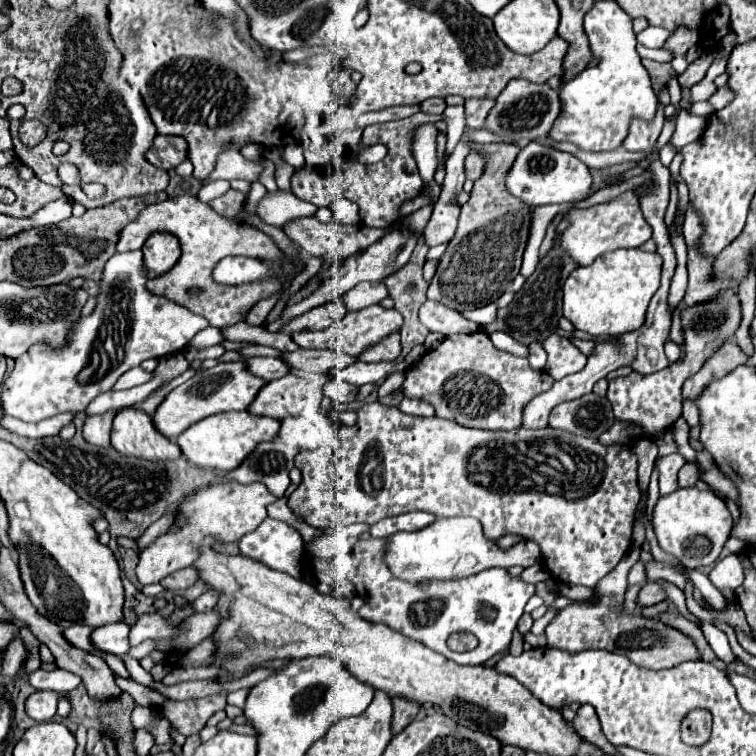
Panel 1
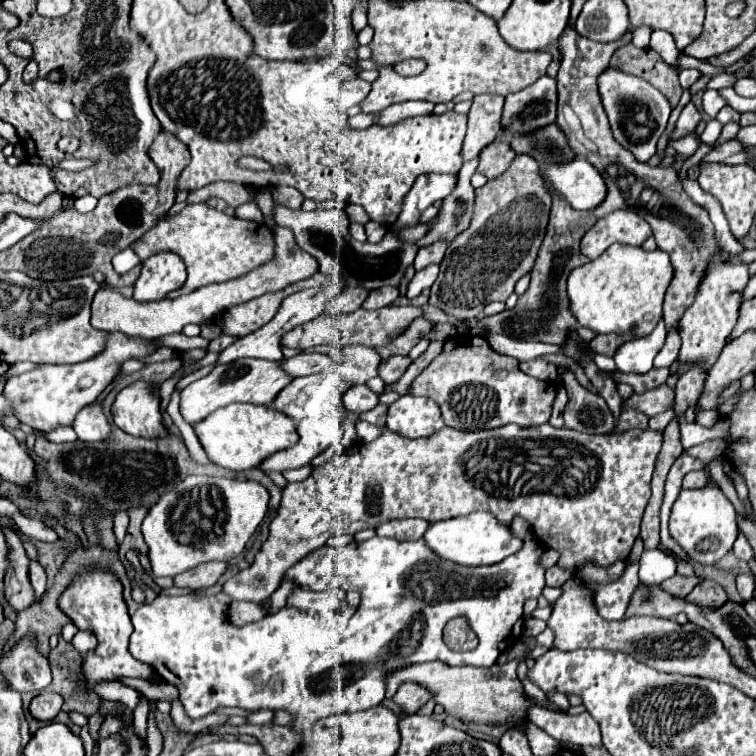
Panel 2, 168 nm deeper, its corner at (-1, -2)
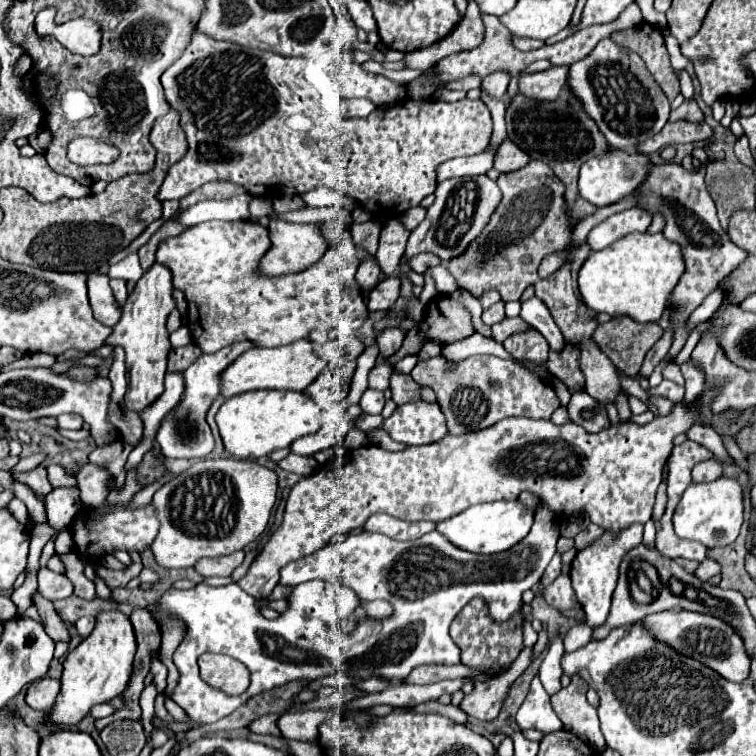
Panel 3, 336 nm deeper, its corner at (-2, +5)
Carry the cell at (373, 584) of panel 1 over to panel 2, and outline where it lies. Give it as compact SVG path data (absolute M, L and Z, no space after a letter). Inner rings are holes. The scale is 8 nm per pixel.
M532 533L526 535L524 539L524 547L516 553L516 555L510 555L508 559L504 559L504 563L496 563L492 567L460 567L456 563L448 563L446 559L440 559L438 555L434 555L432 549L428 549L426 541L424 539L418 539L418 541L396 541L396 539L390 539L390 537L372 537L372 539L366 539L366 541L352 541L350 545L346 547L340 547L340 549L334 549L334 547L320 547L316 551L312 551L310 555L306 555L304 559L300 559L296 565L292 565L284 579L288 581L294 581L298 587L306 587L306 589L312 589L312 591L324 591L324 585L334 585L334 587L340 587L340 589L346 589L346 591L358 591L361 596L361 602L356 612L349 621L346 628L341 629L335 620L336 613L342 613L342 609L335 609L334 611L320 612L304 611L302 609L296 609L296 607L282 607L276 615L266 615L264 619L260 619L258 623L248 623L244 627L238 627L230 621L230 603L232 603L232 597L226 595L226 593L218 593L218 595L184 595L184 597L172 597L172 595L158 595L152 603L144 603L138 607L138 611L134 613L134 633L130 637L130 653L142 661L142 663L148 663L154 667L154 671L168 683L176 685L178 691L180 691L180 701L184 705L184 711L190 719L200 719L200 717L206 717L210 713L214 713L219 708L224 707L238 707L246 711L258 711L263 709L272 709L272 711L278 711L278 709L288 709L290 713L294 713L296 721L292 723L292 729L296 731L302 731L304 735L310 735L312 731L312 725L322 719L322 717L328 717L328 715L336 715L336 713L344 713L344 711L362 711L362 709L368 709L368 707L376 707L380 705L380 701L384 699L384 693L386 693L386 687L384 687L384 679L388 673L400 669L400 667L408 667L408 665L416 665L416 663L426 663L426 661L442 661L446 665L476 665L476 667L488 667L488 665L494 665L498 655L508 649L510 645L514 645L520 635L522 635L522 623L524 623L524 617L522 617L522 605L526 599L530 597L540 597L542 589L544 589L544 567L540 565L540 557L542 557L542 551L544 545L540 545L540 539L536 539ZM368 543L368 545L366 545ZM424 567L440 567L438 571L438 583L436 583L436 591L432 593L432 597L426 597L424 593ZM444 577L444 581L442 581ZM444 587L444 589L442 589ZM416 597L424 597L424 599L416 599ZM311 612L321 614L321 622L318 621L317 617L312 615ZM452 617L468 617L474 633L478 635L480 643L476 649L472 651L466 651L466 653L456 653L456 651L448 651L448 647L444 645L442 641L442 629L444 625L452 619ZM334 619L334 620L333 620ZM324 621L328 621L328 631L324 629L326 625ZM324 625L324 626L323 626ZM331 626L331 627L329 627ZM322 627L322 628L321 628ZM340 629L340 630L339 630ZM346 630L346 631L345 631ZM330 633L334 635L330 635ZM314 655L314 657L312 657Z

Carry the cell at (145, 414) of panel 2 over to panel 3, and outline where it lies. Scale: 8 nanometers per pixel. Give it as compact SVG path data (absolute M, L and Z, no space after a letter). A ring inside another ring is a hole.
M155 262L135 284L133 292L127 296L123 306L123 318L113 328L113 336L109 336L109 344L119 344L125 348L125 368L127 368L127 392L125 406L133 412L141 412L149 404L153 404L163 394L163 376L167 372L167 354L171 350L169 332L165 330L165 322L171 310L177 308L173 300L173 274L165 264ZM127 362L137 362L137 366L127 366Z

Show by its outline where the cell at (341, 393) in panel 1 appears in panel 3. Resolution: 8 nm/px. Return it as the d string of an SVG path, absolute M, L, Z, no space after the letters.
M367 388L359 400L359 406L365 414L381 414L383 406L385 406L385 398L383 398L383 392L377 392L377 390L371 390Z

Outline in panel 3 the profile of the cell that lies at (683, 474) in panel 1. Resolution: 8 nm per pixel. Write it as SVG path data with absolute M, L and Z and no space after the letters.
M717 460L699 462L691 474L693 474L693 482L711 482L721 476L721 464Z

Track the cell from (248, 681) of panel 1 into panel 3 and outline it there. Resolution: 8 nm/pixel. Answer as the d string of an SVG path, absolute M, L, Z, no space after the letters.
M83 616L83 618L79 618L79 620L75 622L75 628L77 628L79 636L83 636L83 638L87 638L87 636L91 634L93 626L95 626L95 618L93 618L93 616Z

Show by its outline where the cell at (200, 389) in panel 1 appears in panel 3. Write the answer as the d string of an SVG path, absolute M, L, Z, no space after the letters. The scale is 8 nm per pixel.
M299 340L289 346L277 346L277 348L251 348L243 352L233 364L229 364L221 376L219 376L219 386L221 386L221 396L223 398L233 398L243 392L251 390L295 390L301 392L305 390L323 370L325 362L317 360L315 356L315 344L309 340Z

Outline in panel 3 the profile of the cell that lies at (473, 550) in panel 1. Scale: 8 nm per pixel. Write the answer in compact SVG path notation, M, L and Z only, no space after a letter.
M487 502L477 504L461 514L447 518L437 524L437 532L441 532L451 544L455 544L461 550L473 552L473 554L497 554L503 550L509 550L521 538L527 536L533 524L533 510L525 508L521 502Z

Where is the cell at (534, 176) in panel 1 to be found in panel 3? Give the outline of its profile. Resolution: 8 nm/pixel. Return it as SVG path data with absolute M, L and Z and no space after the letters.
M621 150L589 158L581 166L579 196L585 198L587 202L595 204L597 208L613 204L613 202L617 202L617 200L633 194L639 188L639 184L645 180L647 164L649 164L649 158L645 154L629 154L629 152L621 152Z

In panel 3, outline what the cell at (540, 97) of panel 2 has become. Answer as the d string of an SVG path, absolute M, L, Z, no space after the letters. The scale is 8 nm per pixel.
M551 66L545 72L523 74L519 78L519 92L537 102L553 102L559 98L559 92L567 82L567 74L567 66Z

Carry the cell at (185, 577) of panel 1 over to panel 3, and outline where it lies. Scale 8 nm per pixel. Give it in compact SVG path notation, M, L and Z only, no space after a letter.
M233 552L229 556L219 556L219 558L201 558L193 568L201 576L231 576L231 572L243 562L245 552Z

